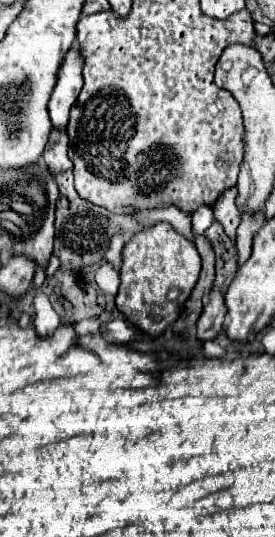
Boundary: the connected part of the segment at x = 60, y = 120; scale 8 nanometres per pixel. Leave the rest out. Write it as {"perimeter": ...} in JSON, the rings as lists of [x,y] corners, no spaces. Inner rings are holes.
{"perimeter":[[[76,47],[66,53],[66,59],[58,73],[58,83],[56,83],[50,103],[48,103],[50,119],[56,129],[60,129],[60,131],[66,129],[70,107],[74,105],[74,101],[82,89],[82,83],[84,83],[82,81],[82,57],[80,57],[80,49]]]}

